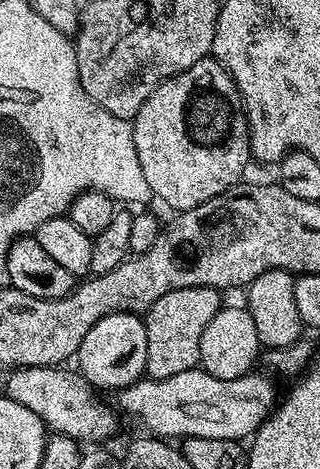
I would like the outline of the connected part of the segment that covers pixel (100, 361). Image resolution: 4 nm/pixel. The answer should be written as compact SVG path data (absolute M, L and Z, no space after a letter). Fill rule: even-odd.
M128 311L110 313L94 325L82 337L82 345L74 356L79 374L94 389L118 393L122 388L136 383L145 374L146 365L146 325L140 315ZM80 366L80 367L79 367Z

